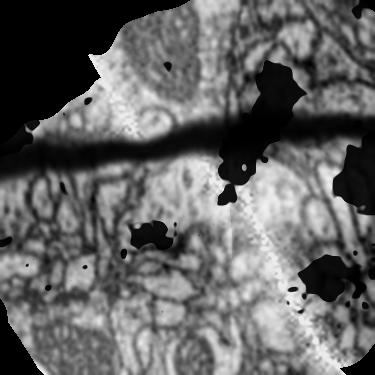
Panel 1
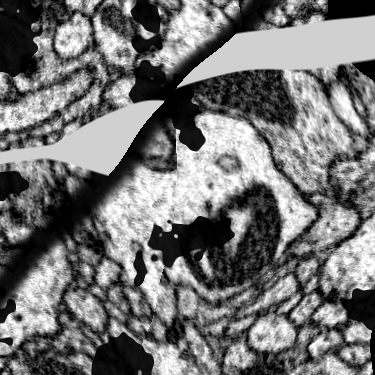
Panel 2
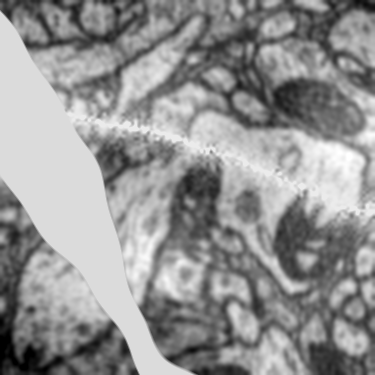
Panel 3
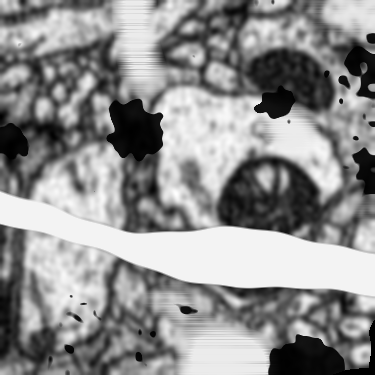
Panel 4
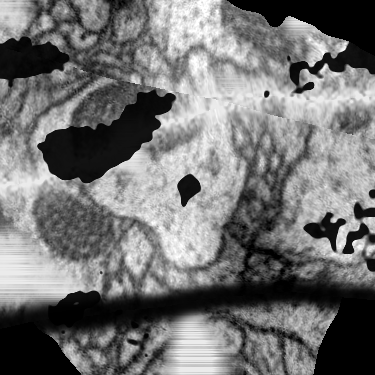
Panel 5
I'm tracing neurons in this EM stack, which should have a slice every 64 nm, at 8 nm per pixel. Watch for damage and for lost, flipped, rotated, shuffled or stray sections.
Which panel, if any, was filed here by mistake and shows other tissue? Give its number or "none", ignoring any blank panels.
1

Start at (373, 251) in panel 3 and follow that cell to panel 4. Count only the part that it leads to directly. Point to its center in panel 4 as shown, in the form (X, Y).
(329, 238)

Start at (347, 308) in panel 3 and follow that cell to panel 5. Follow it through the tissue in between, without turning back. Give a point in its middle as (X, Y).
(62, 9)

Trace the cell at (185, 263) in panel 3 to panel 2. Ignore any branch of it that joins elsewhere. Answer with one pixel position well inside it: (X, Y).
(84, 307)

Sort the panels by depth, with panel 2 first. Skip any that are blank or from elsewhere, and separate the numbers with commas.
2, 5, 4, 3

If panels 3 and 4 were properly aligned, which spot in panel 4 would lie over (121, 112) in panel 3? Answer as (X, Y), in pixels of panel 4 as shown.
(92, 84)

